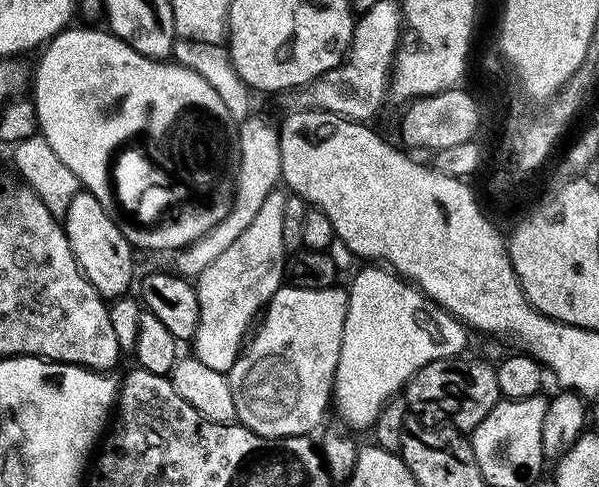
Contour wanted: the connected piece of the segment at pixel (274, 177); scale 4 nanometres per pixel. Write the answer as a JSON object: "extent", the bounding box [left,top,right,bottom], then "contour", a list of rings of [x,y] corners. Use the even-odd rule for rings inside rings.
{"extent":[172,114,282,278],"contour":[[[250,114],[240,121],[237,130],[237,150],[239,159],[237,161],[237,182],[233,192],[233,205],[230,206],[228,214],[203,238],[199,238],[194,244],[180,249],[172,257],[172,267],[180,275],[186,278],[196,278],[201,275],[251,222],[255,222],[255,214],[259,214],[259,209],[263,207],[263,201],[267,199],[267,194],[271,194],[282,183],[281,179],[281,151],[279,150],[279,128],[276,123],[268,124],[261,116]],[[177,256],[177,257],[176,257]]]}

